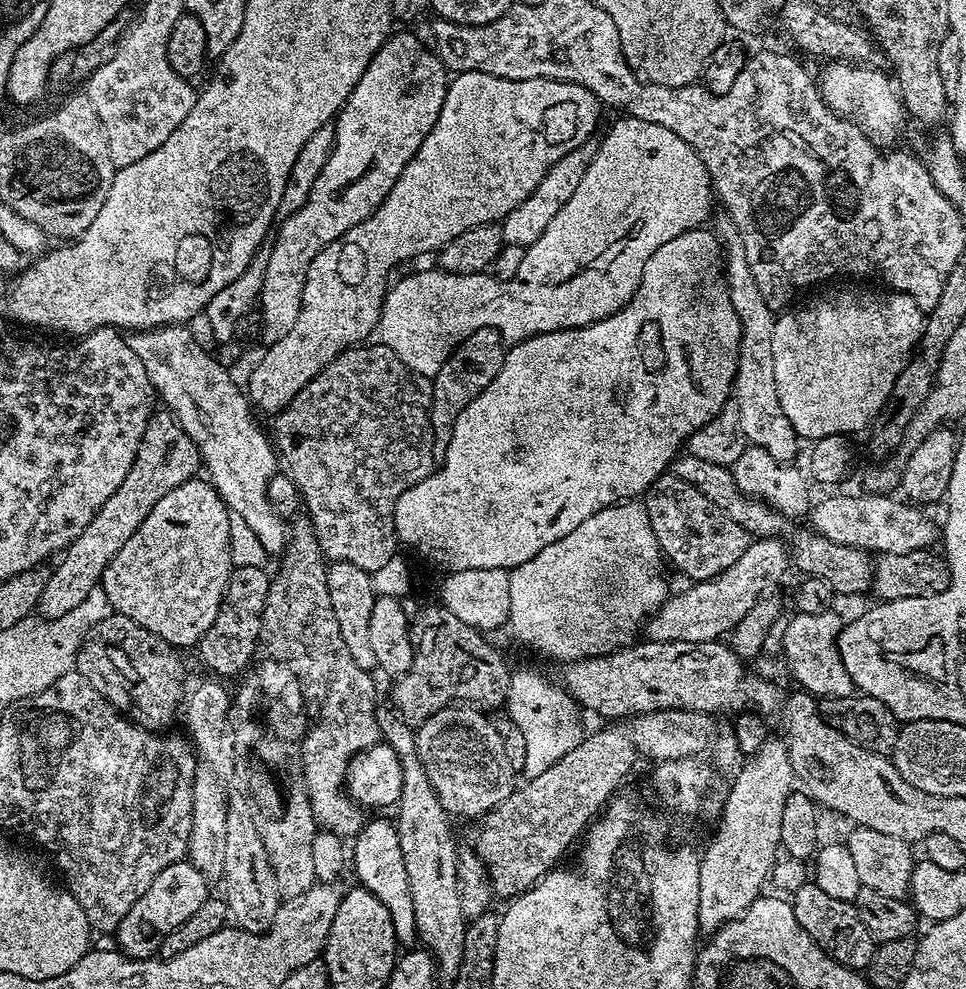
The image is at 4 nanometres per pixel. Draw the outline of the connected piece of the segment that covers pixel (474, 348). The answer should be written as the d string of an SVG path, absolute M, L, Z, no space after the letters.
M498 329L474 330L474 334L470 334L470 338L463 340L450 354L450 358L446 358L442 370L431 377L428 421L432 424L432 434L437 445L448 443L458 414L462 414L462 410L466 410L466 406L470 406L470 402L474 402L474 398L478 398L478 394L490 386L490 382L494 382L504 361L505 351L506 340Z

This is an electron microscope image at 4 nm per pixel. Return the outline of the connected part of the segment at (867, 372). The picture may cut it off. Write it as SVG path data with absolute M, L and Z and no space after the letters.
M884 295L888 296L876 296L873 300L840 300L837 304L812 304L809 308L781 311L776 316L772 335L772 376L776 380L776 400L784 411L783 419L791 427L793 424L802 435L819 438L850 433L887 405L898 374L919 345L926 316L914 298Z

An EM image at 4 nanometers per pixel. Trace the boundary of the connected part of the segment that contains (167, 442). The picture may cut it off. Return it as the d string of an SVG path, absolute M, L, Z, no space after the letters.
M167 410L157 411L148 418L148 429L144 432L142 442L138 446L138 454L126 474L122 478L122 486L106 498L106 502L94 514L92 521L68 545L60 565L51 573L47 573L44 588L40 591L40 599L34 608L45 620L62 618L62 614L70 614L82 598L101 581L106 566L126 546L126 542L142 526L146 514L162 499L174 486L193 479L197 475L196 467L201 467L200 451L194 442L183 432L176 422L175 416Z

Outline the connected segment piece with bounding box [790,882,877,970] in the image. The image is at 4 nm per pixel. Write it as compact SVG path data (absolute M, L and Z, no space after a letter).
M805 882L791 897L790 903L800 925L826 955L847 968L867 969L870 958L876 953L877 941L868 931L868 925L855 903L826 894L815 882Z

